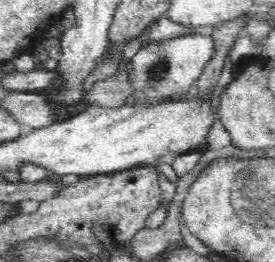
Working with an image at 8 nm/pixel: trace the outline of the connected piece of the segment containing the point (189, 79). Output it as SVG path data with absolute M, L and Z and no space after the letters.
M195 33L145 44L131 59L132 69L129 77L129 82L133 84L131 100L157 104L166 97L181 96L195 86L196 79L203 75L213 54L213 38Z

